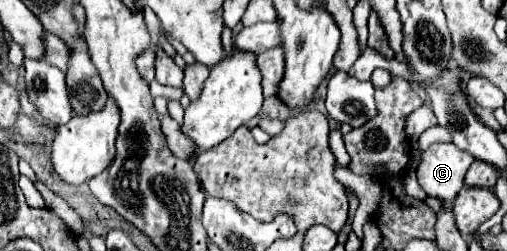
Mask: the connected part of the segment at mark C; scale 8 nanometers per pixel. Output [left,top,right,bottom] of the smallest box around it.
[417,142,473,202]

